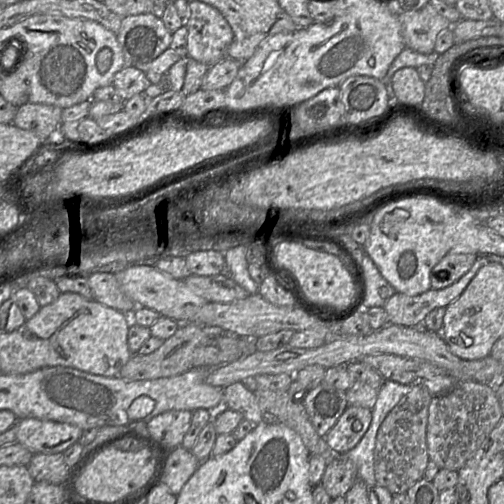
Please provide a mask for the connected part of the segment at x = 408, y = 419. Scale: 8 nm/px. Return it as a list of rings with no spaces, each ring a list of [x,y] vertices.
[[[422,382],[413,384],[411,391],[401,398],[380,425],[374,450],[374,474],[377,484],[387,488],[392,494],[406,493],[424,478],[430,460],[426,432],[432,397]]]

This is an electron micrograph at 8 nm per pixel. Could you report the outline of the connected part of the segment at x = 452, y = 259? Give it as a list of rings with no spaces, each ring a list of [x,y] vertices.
[[[448,253],[431,270],[432,289],[448,287],[459,280],[474,264],[475,253]]]

